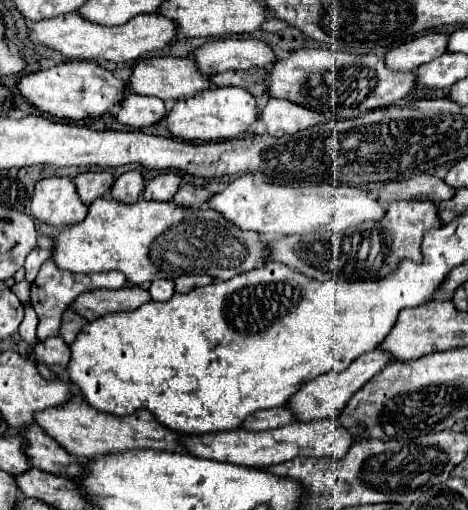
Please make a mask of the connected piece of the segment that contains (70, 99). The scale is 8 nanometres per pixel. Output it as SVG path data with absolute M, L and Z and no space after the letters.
M64 62L54 68L22 76L16 86L20 96L40 112L46 112L58 120L82 120L108 112L116 104L114 98L122 98L126 82L116 80L112 72L94 62Z

